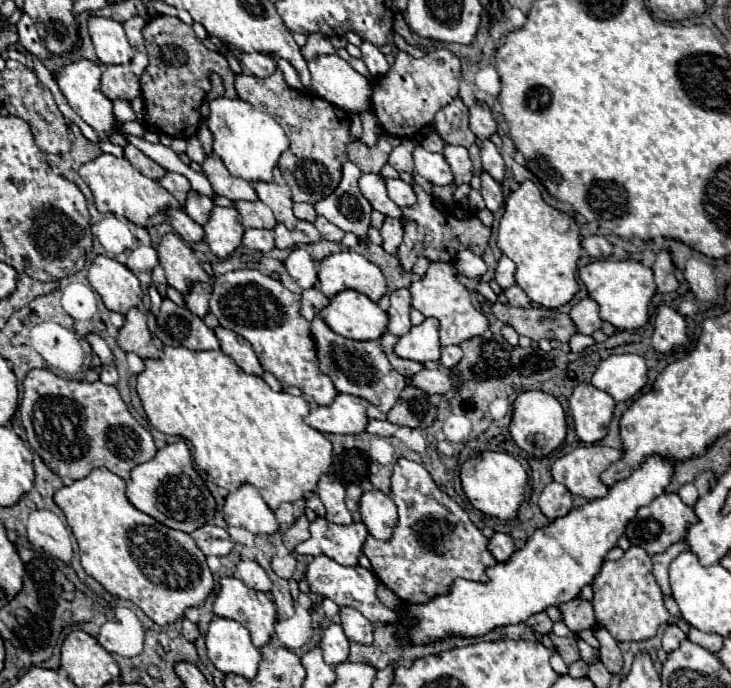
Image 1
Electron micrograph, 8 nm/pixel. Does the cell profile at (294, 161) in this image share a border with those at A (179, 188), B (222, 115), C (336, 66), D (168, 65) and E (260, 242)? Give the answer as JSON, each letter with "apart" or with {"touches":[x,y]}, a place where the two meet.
{"A":"apart","B":{"touches":[281,128]},"C":{"touches":[333,103]},"D":{"touches":[235,87]},"E":"apart"}

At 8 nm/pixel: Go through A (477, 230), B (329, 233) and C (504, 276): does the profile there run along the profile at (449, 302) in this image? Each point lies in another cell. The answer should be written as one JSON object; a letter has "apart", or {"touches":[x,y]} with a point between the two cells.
{"A":{"touches":[441,261]},"B":"apart","C":"apart"}

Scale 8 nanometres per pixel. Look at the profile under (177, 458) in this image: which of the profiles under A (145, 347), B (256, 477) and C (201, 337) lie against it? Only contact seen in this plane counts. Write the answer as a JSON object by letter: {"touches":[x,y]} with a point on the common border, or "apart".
{"A":"apart","B":{"touches":[191,453]},"C":"apart"}

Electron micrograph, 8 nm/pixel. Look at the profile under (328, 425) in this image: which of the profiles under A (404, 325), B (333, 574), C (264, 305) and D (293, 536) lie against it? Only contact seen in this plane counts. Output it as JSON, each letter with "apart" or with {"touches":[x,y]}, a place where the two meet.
{"A":"apart","B":"apart","C":{"touches":[331,401]},"D":"apart"}

